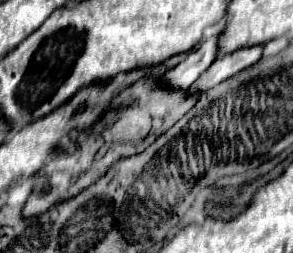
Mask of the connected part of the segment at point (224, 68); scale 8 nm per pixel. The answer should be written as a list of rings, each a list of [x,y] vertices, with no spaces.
[[[260,45],[260,47],[244,47],[244,49],[238,49],[238,51],[230,53],[230,55],[220,55],[220,57],[200,75],[200,79],[190,87],[190,91],[192,91],[192,93],[194,93],[194,91],[200,91],[200,93],[208,91],[208,89],[214,87],[216,83],[220,83],[220,81],[232,77],[234,73],[238,73],[238,71],[250,67],[250,65],[254,65],[254,63],[262,57],[262,51],[264,51],[264,45]]]

